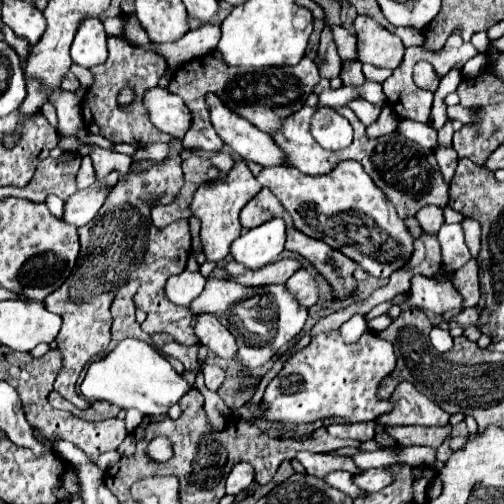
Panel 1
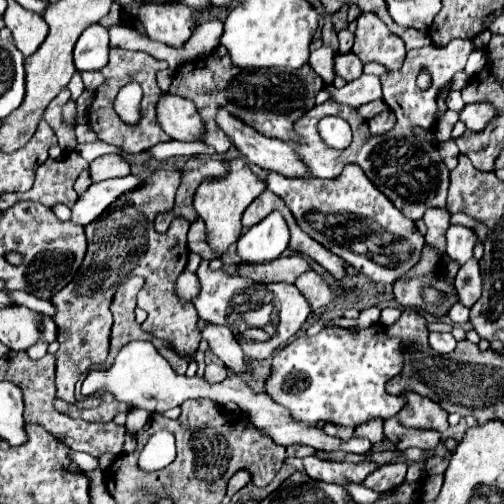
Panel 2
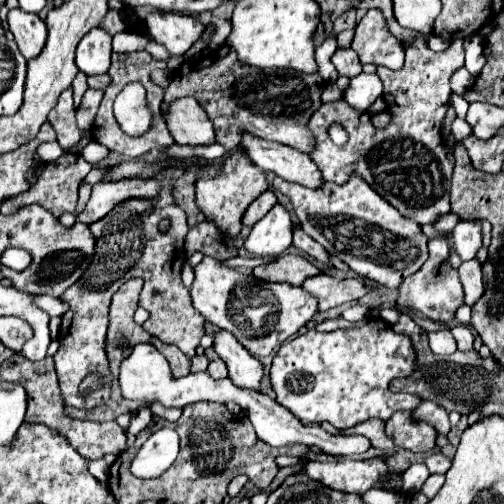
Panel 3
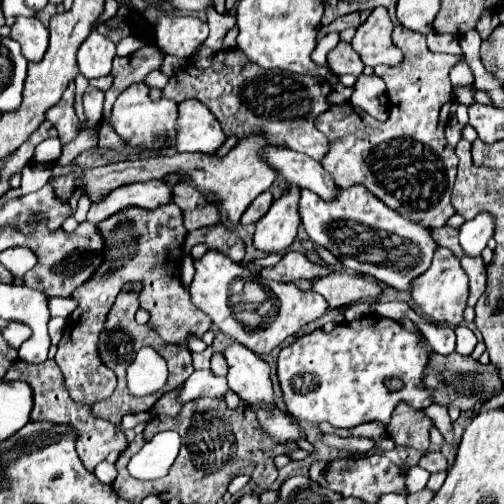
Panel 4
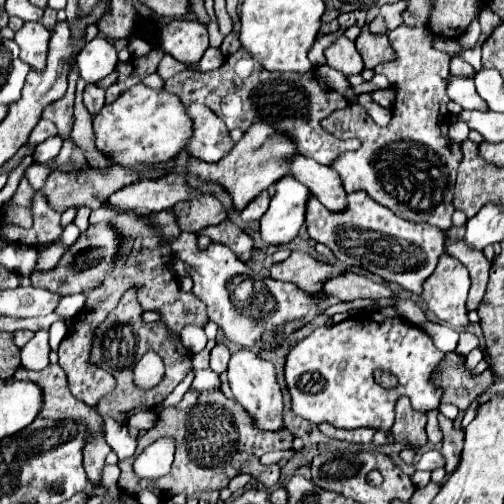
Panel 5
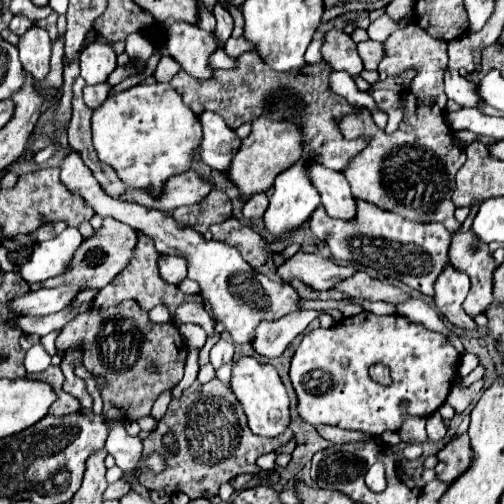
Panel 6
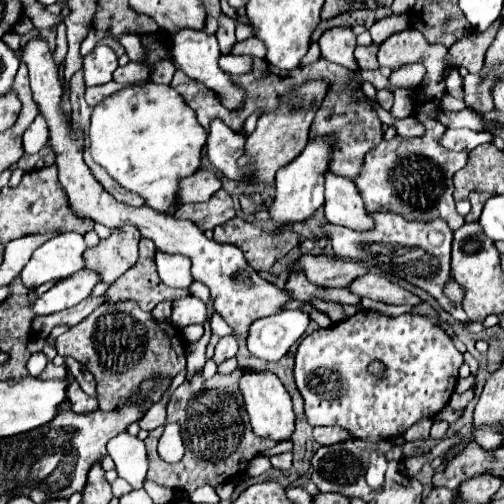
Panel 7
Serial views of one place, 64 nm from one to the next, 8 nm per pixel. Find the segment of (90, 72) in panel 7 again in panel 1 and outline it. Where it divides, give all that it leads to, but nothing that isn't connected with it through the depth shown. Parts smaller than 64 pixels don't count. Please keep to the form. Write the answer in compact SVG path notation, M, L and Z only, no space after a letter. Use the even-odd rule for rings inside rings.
M86 18L80 22L80 28L76 30L72 48L70 48L72 60L84 68L92 68L96 64L102 64L108 56L106 50L106 32L102 28L100 18Z

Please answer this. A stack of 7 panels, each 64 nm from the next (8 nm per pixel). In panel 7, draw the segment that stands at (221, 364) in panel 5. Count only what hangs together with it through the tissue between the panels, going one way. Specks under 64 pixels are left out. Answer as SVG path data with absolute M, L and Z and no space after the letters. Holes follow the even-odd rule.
M224 336L224 338L220 338L220 342L216 344L216 350L214 350L212 360L214 360L216 364L220 364L220 362L224 362L224 360L228 360L228 358L234 358L236 352L238 352L238 340L236 340L236 336Z

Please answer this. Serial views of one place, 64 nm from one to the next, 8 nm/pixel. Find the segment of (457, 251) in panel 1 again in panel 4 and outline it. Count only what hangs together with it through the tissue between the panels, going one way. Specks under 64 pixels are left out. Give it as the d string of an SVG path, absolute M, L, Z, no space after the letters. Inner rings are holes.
M488 212L478 214L474 220L468 220L458 228L458 240L466 256L480 256L492 234L494 234L494 220Z

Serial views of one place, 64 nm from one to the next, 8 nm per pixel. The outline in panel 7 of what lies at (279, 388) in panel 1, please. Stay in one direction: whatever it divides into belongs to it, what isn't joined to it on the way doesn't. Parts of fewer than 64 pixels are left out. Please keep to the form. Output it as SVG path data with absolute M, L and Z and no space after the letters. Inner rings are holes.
M360 310L352 318L346 318L328 328L318 328L304 336L294 364L294 380L304 398L304 414L312 426L340 426L348 430L354 438L366 440L386 440L402 436L420 418L434 418L450 400L458 368L464 358L448 338L448 334L434 326L428 318L402 314L396 318L382 316L372 310ZM380 360L386 366L384 378L374 378L368 372L368 364Z

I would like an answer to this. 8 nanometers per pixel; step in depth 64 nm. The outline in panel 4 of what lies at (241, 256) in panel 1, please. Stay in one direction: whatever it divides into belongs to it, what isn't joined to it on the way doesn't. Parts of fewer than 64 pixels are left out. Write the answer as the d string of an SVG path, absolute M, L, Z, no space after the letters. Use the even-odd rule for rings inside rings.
M292 184L286 186L284 196L280 200L274 200L268 214L258 220L252 238L252 244L258 250L268 254L280 254L296 240L296 232L300 224L300 216L296 208L298 198L300 198L300 188Z

